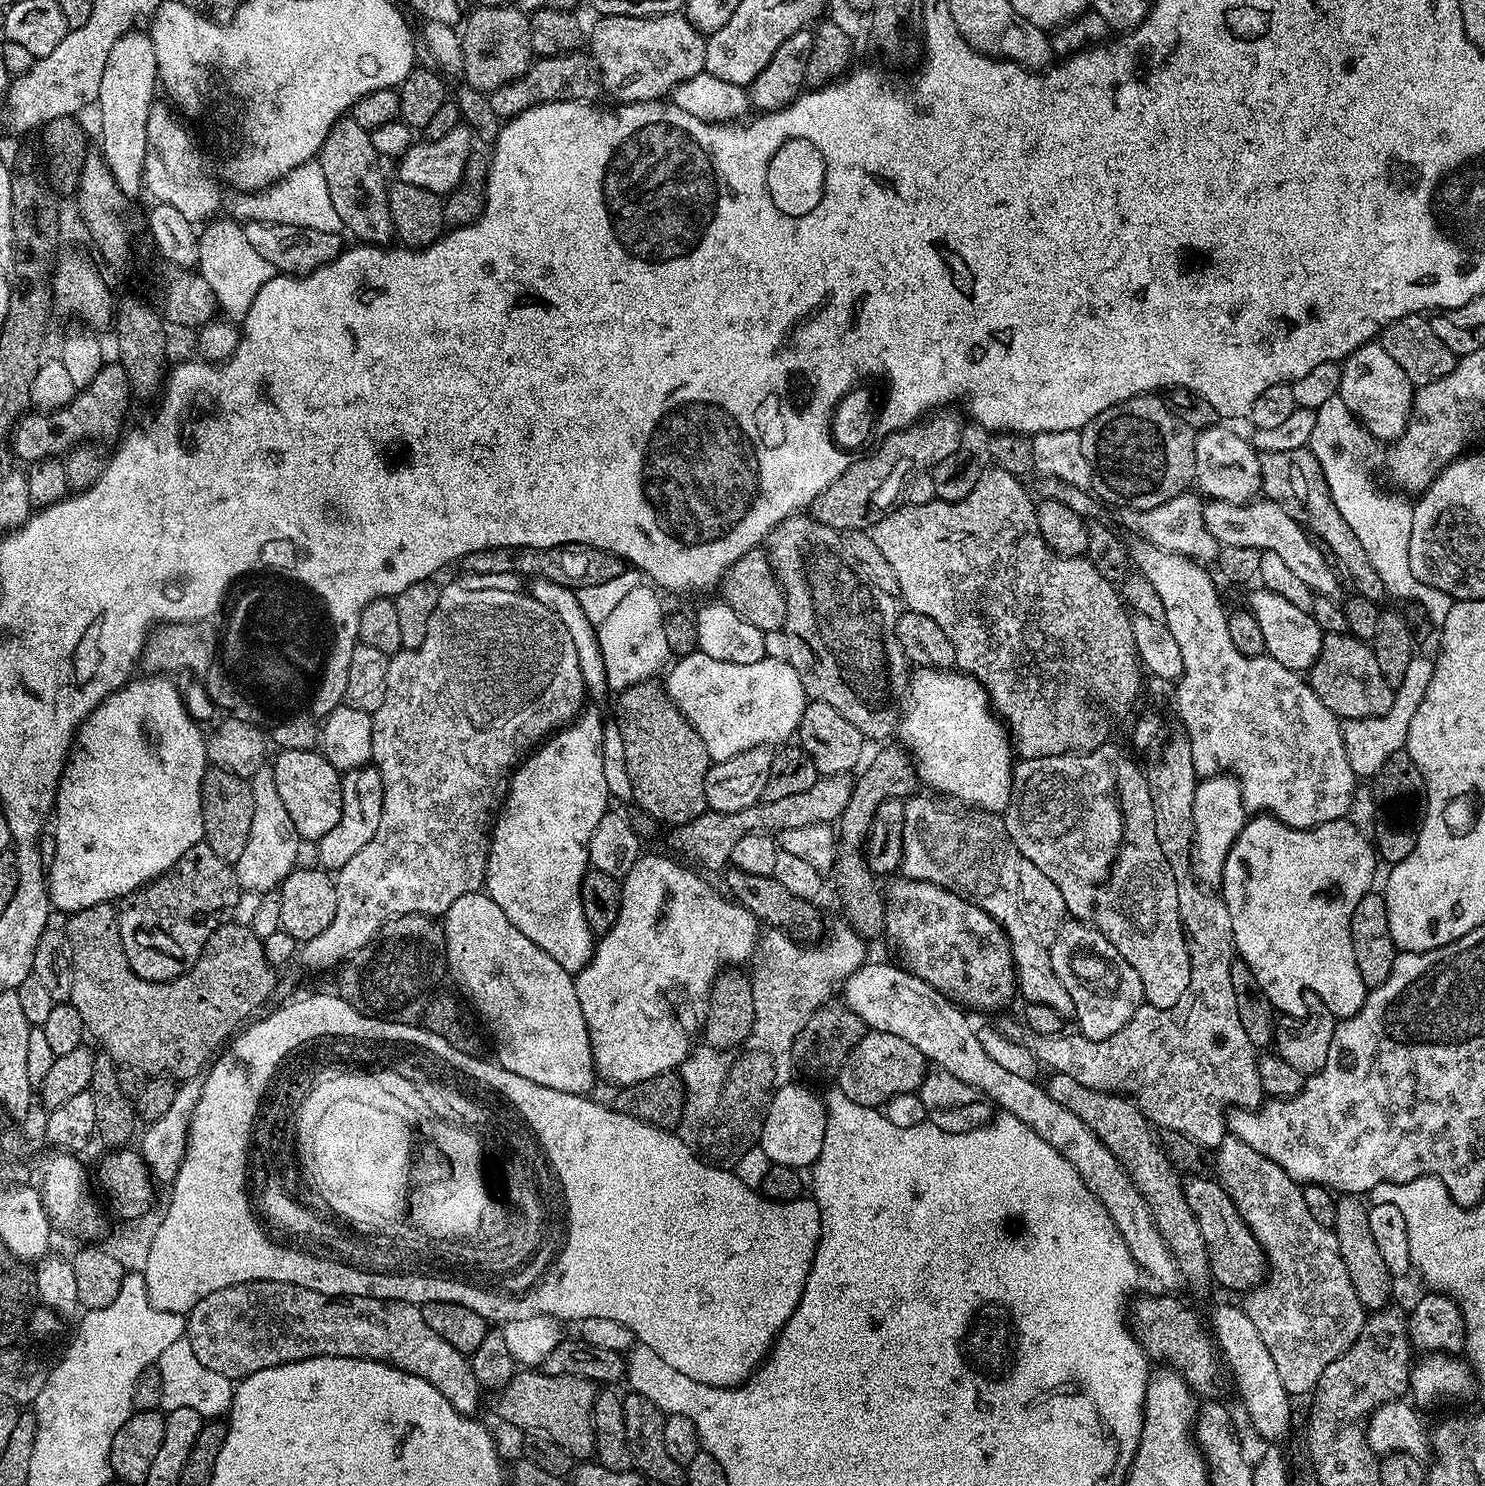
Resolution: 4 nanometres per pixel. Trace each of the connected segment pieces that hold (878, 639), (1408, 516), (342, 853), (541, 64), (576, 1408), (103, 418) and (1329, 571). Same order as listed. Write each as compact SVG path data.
M793 514L786 517L777 528L773 528L769 536L766 537L766 555L769 562L772 563L772 568L776 571L776 578L780 581L780 588L786 598L786 618L782 631L786 634L786 643L790 645L787 661L794 666L804 687L805 697L809 701L817 700L818 702L826 702L826 706L834 706L834 710L838 710L838 714L842 714L842 718L846 718L846 722L854 725L869 741L884 740L891 732L893 735L902 719L902 701L910 688L910 661L902 650L902 642L898 642L898 634L896 633L898 607L896 608L897 601L894 596L878 588L875 583L867 584L859 576L858 568L850 564L841 533L822 522L818 522L811 514Z
M1339 394L1330 398L1330 402L1322 402L1315 413L1314 434L1308 440L1308 448L1314 458L1318 458L1318 466L1322 466L1322 474L1326 478L1334 506L1338 506L1338 514L1346 518L1346 526L1354 530L1354 538L1362 542L1362 550L1366 550L1370 562L1374 562L1374 570L1378 570L1382 578L1385 593L1389 597L1417 600L1436 626L1442 626L1446 622L1446 614L1450 614L1452 609L1452 597L1418 582L1410 570L1412 504L1404 501L1407 499L1395 491L1380 492L1372 477L1372 468L1368 465L1370 437Z
M365 766L363 768L349 768L342 776L342 818L330 834L323 836L315 845L316 856L319 867L325 870L338 870L366 846L374 838L374 833L378 831L378 822L382 822L382 776L378 774L375 766Z
M577 50L567 52L564 56L541 56L533 59L530 67L518 78L514 78L514 82L506 82L506 86L498 86L493 92L487 93L486 100L489 110L494 115L501 116L501 121L507 122L539 104L549 104L555 100L596 102L599 96L602 96L600 73L596 71L591 55Z
M520 1370L515 1376L506 1382L504 1388L499 1389L496 1400L496 1412L508 1424L520 1428L524 1432L545 1432L558 1442L558 1446L573 1456L573 1458L588 1458L596 1451L596 1435L594 1434L594 1422L592 1411L596 1401L597 1385L586 1378L577 1376L551 1376L542 1370Z
M105 362L102 370L94 374L94 382L79 389L66 406L49 412L32 410L17 420L10 437L13 455L29 464L67 455L78 442L115 441L123 429L122 420L130 398L132 391L127 370L118 362Z
M1257 498L1246 504L1231 504L1225 500L1209 499L1204 506L1204 521L1210 534L1214 534L1214 538L1222 546L1250 546L1259 548L1261 552L1278 554L1286 561L1287 568L1306 586L1310 586L1312 593L1331 600L1339 597L1340 588L1342 589L1341 577L1322 551L1321 545L1273 500Z

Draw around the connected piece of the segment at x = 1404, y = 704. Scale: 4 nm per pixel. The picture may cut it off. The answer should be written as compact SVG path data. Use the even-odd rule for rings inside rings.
M1420 654L1413 655L1410 667L1406 669L1406 678L1402 678L1402 686L1394 690L1396 697L1390 710L1386 710L1386 714L1371 716L1365 720L1343 721L1346 758L1350 761L1350 770L1354 770L1357 778L1376 777L1391 756L1405 751L1410 734L1410 722L1413 721L1418 706L1422 706L1422 698L1426 698L1426 690L1430 690L1433 667L1431 659L1428 661Z

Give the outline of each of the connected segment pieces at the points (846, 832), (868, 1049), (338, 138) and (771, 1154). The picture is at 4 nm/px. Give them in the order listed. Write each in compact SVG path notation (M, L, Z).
M895 746L896 748L884 748L872 761L868 764L868 769L859 777L855 777L850 800L847 803L846 810L840 816L838 821L838 845L836 861L833 864L832 878L836 884L840 902L844 906L845 921L849 927L853 928L860 937L866 942L873 942L879 936L885 935L884 931L884 905L885 897L882 895L882 888L876 885L877 877L872 874L868 868L868 861L865 856L865 848L870 840L870 833L873 823L876 819L876 811L882 802L887 799L907 798L917 791L918 781L916 779L916 765L913 764L911 756L903 747Z
M868 1030L840 1067L838 1090L846 1094L850 1102L858 1102L858 1106L880 1108L898 1094L916 1092L924 1080L925 1071L926 1061L918 1046L910 1046L906 1038L894 1034Z
M350 118L337 120L320 148L318 163L326 178L330 199L334 201L334 210L344 223L343 231L349 237L357 236L355 239L361 244L391 245L396 231L388 205L389 181L384 180L384 172L380 169L382 157L370 142L370 132Z
M789 1082L782 1086L782 1090L778 1090L773 1098L768 1113L764 1115L758 1146L772 1164L808 1170L815 1164L818 1154L822 1154L822 1138L826 1138L828 1110L823 1099L819 1100L810 1089L796 1083Z

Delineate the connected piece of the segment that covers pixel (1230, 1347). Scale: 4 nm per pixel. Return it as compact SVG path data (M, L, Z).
M1220 1304L1212 1312L1210 1332L1226 1361L1226 1368L1232 1371L1236 1388L1240 1391L1240 1400L1252 1419L1252 1428L1268 1442L1280 1442L1292 1424L1293 1397L1288 1395L1286 1386L1278 1374L1278 1366L1270 1350L1266 1350L1266 1342L1262 1342L1262 1334L1250 1322L1247 1311L1243 1307L1235 1308L1232 1304Z

